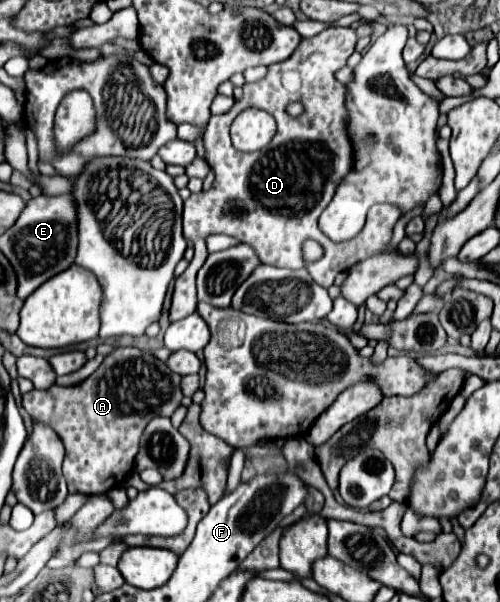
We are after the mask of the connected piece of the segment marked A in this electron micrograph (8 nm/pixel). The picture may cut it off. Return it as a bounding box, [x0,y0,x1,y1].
[23,347,183,495]

